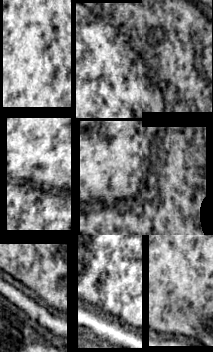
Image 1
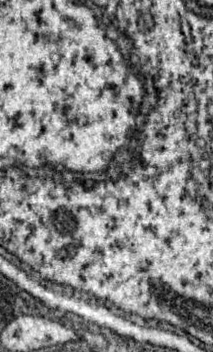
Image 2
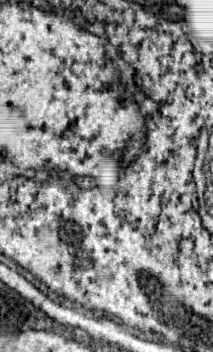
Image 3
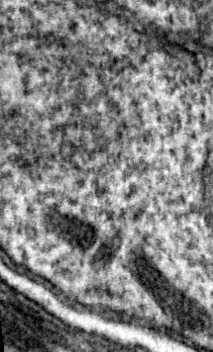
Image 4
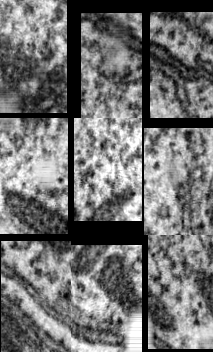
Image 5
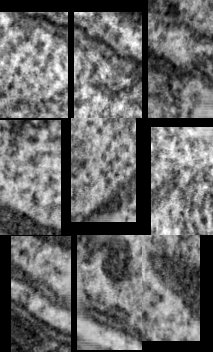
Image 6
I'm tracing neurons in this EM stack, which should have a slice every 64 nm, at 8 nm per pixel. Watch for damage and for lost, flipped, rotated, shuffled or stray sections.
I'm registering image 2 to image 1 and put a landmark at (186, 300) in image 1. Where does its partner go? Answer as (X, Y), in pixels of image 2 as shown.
(171, 289)

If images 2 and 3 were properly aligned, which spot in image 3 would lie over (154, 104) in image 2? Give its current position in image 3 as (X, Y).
(166, 122)

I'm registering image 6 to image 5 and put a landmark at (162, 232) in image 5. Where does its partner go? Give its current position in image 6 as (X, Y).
(165, 231)

